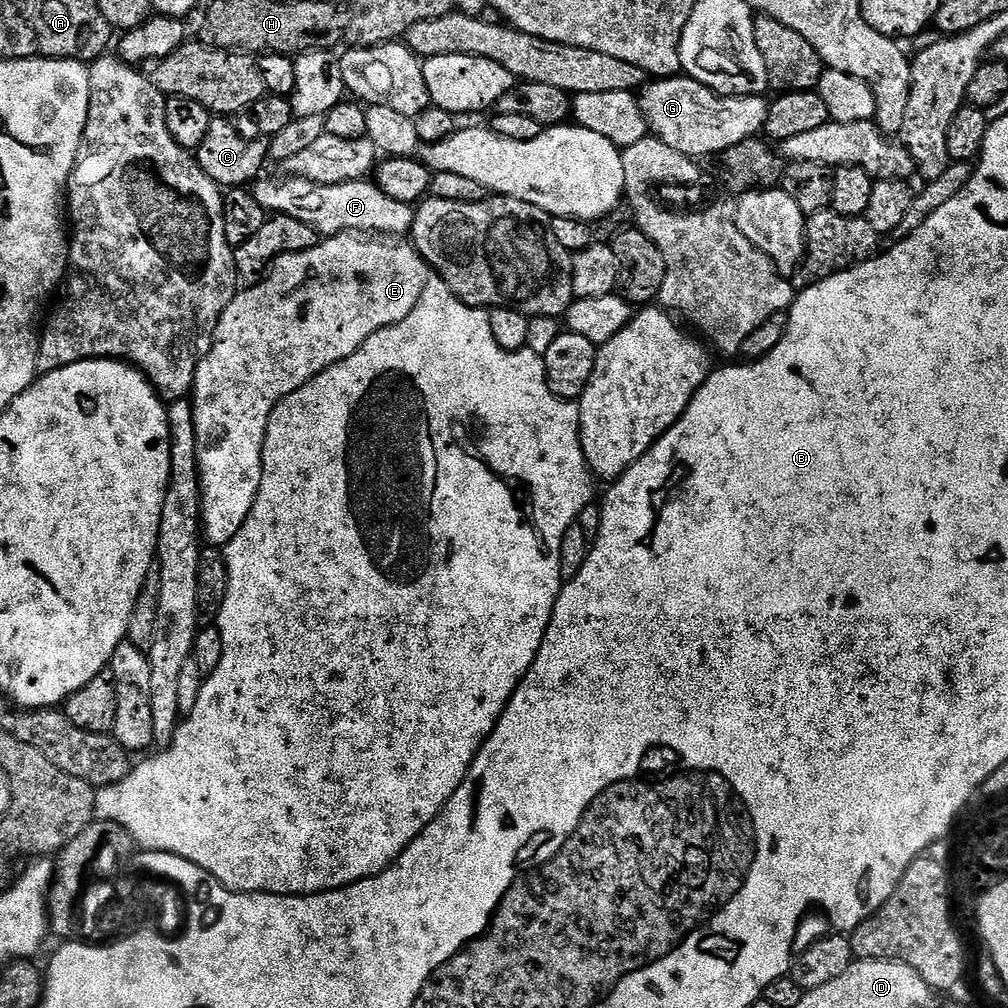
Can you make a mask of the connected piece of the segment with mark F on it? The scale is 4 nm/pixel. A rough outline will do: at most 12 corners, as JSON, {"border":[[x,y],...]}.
{"border":[[371,179],[255,181],[264,211],[321,237],[404,238],[416,208]]}

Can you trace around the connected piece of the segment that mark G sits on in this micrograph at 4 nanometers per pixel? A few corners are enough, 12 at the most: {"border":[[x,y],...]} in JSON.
{"border":[[684,74],[639,101],[669,152],[711,158],[759,137],[764,96],[722,96]]}

